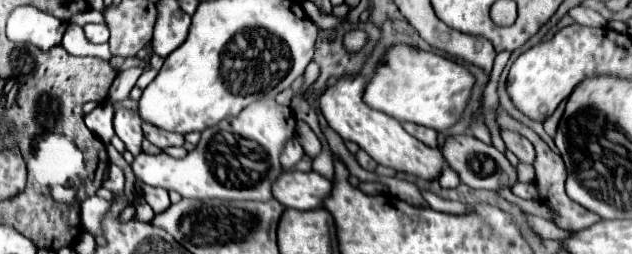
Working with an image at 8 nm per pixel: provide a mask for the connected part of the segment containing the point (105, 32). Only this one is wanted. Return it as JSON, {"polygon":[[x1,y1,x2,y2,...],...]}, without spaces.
{"polygon":[[85,24,83,30,91,44,103,44,109,40,109,28,103,24]]}

